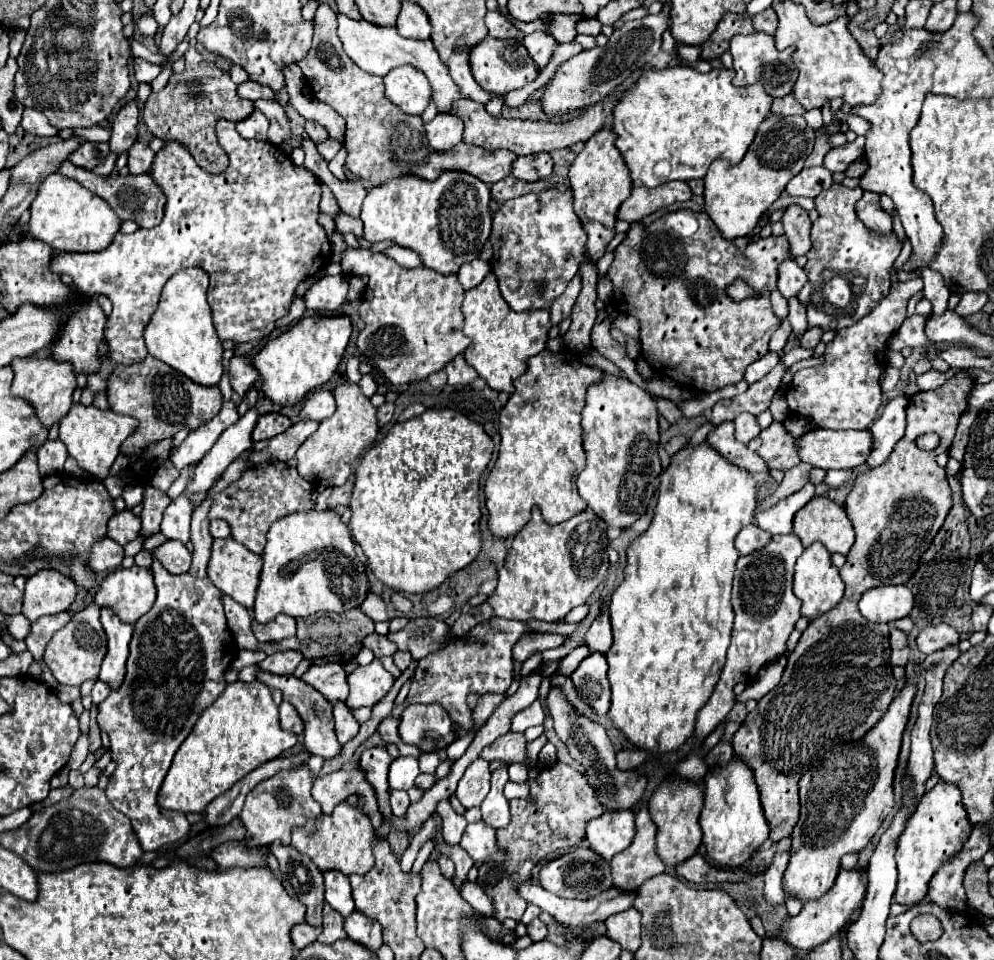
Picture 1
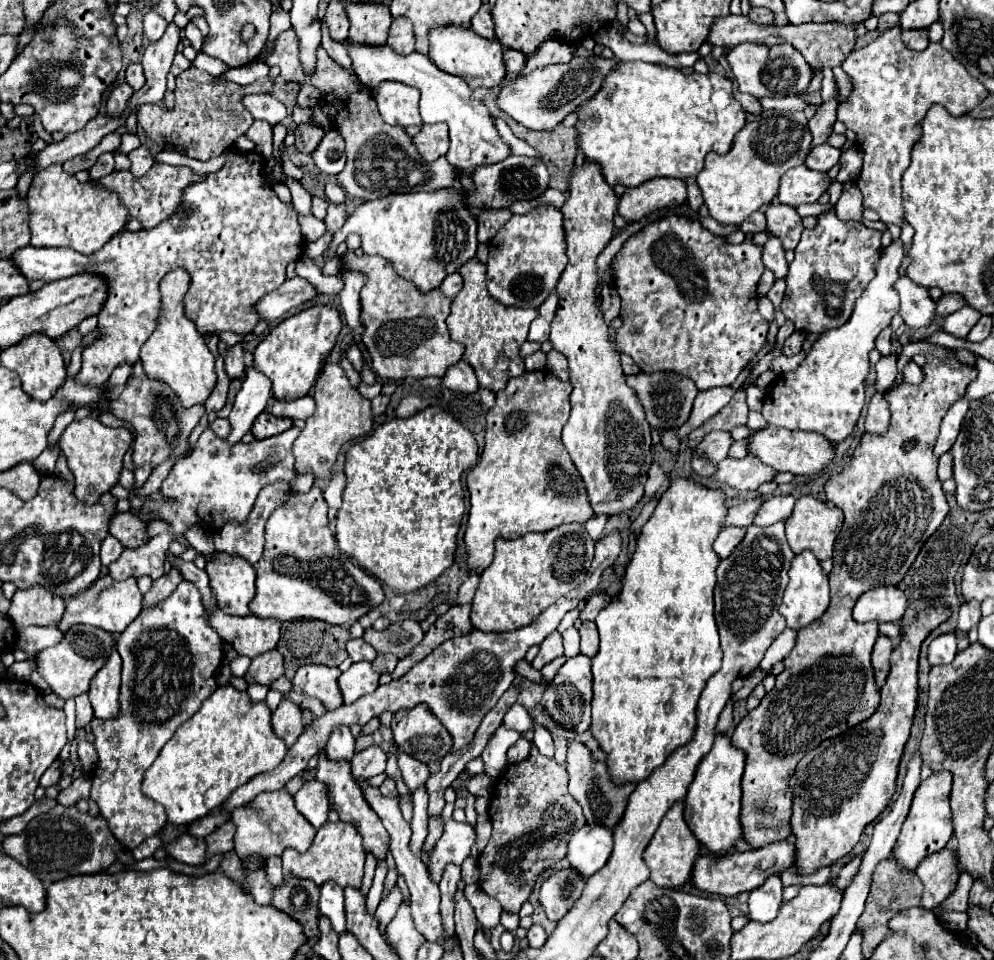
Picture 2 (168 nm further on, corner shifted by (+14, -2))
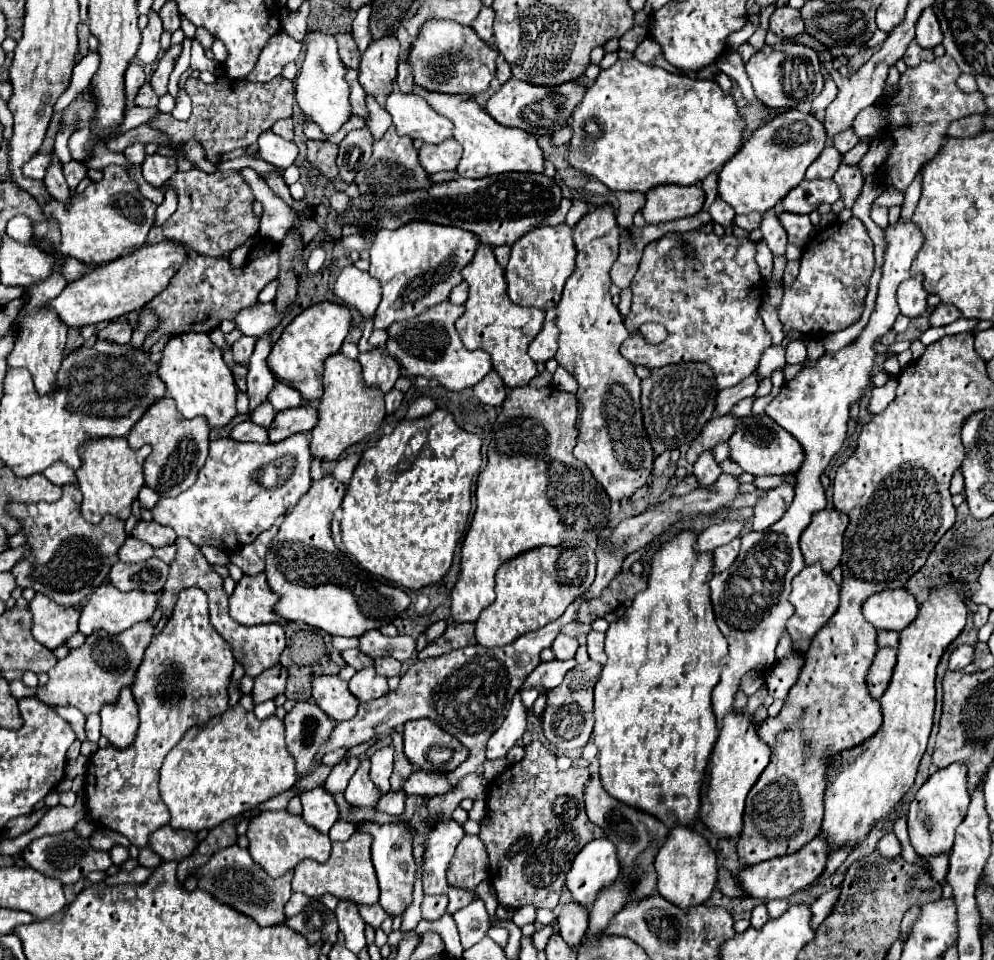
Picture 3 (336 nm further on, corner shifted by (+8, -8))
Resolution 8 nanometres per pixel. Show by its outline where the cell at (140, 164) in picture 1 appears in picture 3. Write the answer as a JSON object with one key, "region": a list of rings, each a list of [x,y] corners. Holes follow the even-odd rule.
{"region":[[[160,154],[146,156],[142,162],[142,172],[144,172],[144,180],[158,188],[176,172],[176,160]]]}

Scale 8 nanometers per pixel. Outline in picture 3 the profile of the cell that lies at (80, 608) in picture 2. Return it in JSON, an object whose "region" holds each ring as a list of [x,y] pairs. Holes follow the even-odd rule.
{"region":[[[102,584],[94,594],[88,598],[88,602],[82,608],[80,616],[80,632],[90,636],[94,630],[106,630],[108,634],[120,634],[122,630],[128,630],[136,622],[148,620],[158,604],[158,594],[154,592],[142,592],[142,590],[130,590],[130,592],[120,592],[112,584]]]}

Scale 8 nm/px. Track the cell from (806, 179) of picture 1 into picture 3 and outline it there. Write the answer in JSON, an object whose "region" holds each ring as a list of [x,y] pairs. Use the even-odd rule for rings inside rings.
{"region":[[[804,180],[782,200],[782,208],[792,214],[810,214],[822,202],[834,204],[838,198],[840,192],[834,180]]]}

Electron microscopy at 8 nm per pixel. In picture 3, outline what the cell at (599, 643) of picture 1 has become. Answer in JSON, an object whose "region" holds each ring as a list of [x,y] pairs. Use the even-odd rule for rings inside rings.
{"region":[[[588,632],[588,656],[598,662],[598,664],[604,664],[606,662],[606,654],[604,654],[604,632]]]}

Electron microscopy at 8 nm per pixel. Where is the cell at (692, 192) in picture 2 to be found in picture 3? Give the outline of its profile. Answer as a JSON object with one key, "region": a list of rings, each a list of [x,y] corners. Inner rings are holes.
{"region":[[[716,198],[716,200],[712,202],[712,206],[710,206],[708,212],[710,212],[712,220],[718,222],[718,224],[722,224],[724,228],[728,228],[728,226],[732,224],[732,220],[734,220],[734,210],[732,210],[726,202],[722,202],[720,198]]]}

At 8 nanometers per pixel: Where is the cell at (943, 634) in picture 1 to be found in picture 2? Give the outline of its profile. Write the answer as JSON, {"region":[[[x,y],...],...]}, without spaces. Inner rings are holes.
{"region":[[[942,634],[936,640],[932,640],[930,648],[928,648],[928,660],[932,666],[936,664],[948,664],[954,660],[958,648],[956,648],[958,640],[954,634]]]}

